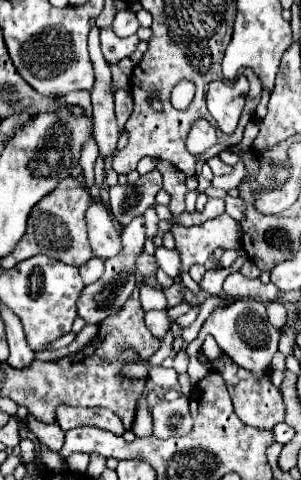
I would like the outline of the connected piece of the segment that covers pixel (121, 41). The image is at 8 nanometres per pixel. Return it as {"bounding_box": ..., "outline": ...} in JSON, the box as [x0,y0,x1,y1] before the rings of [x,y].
{"bounding_box":[101,28,139,64],"outline":[[[111,28],[101,30],[101,50],[109,64],[117,64],[121,58],[131,56],[133,50],[137,48],[137,42],[139,42],[137,36],[119,38],[115,36],[115,32],[111,32]]]}

